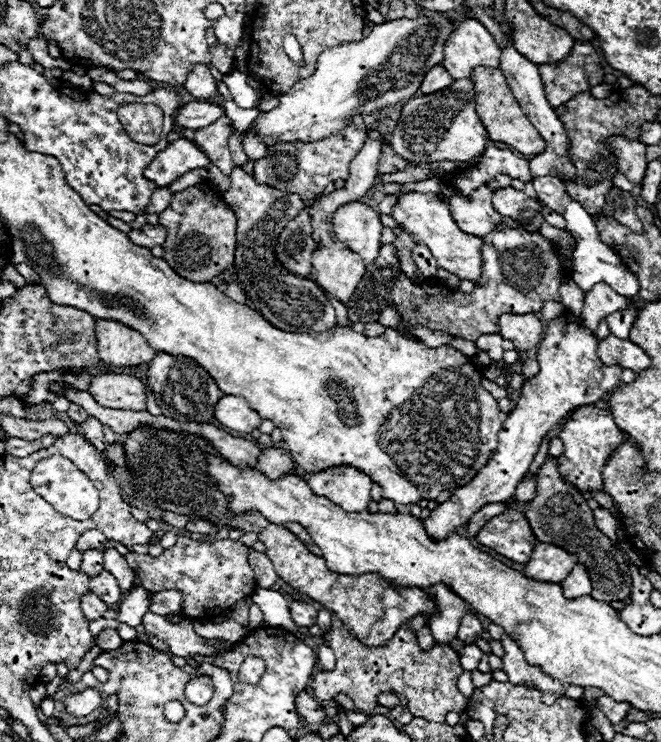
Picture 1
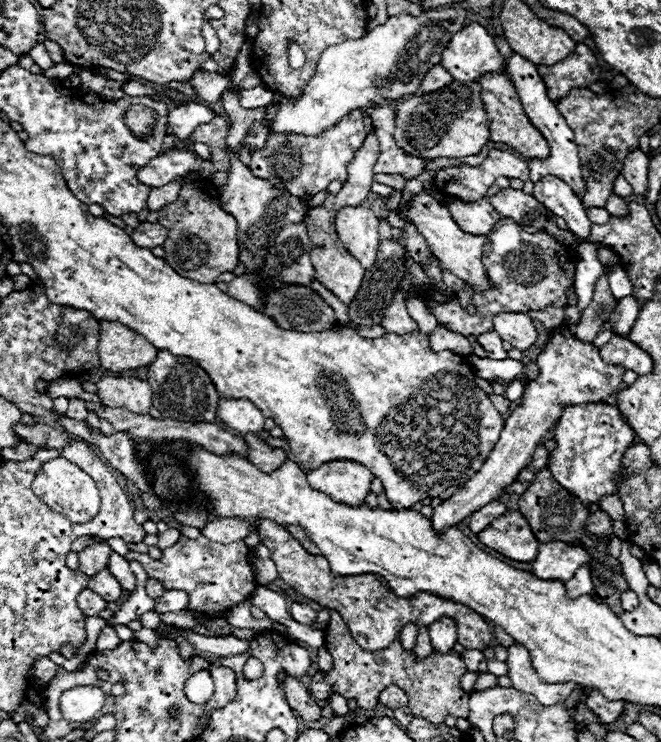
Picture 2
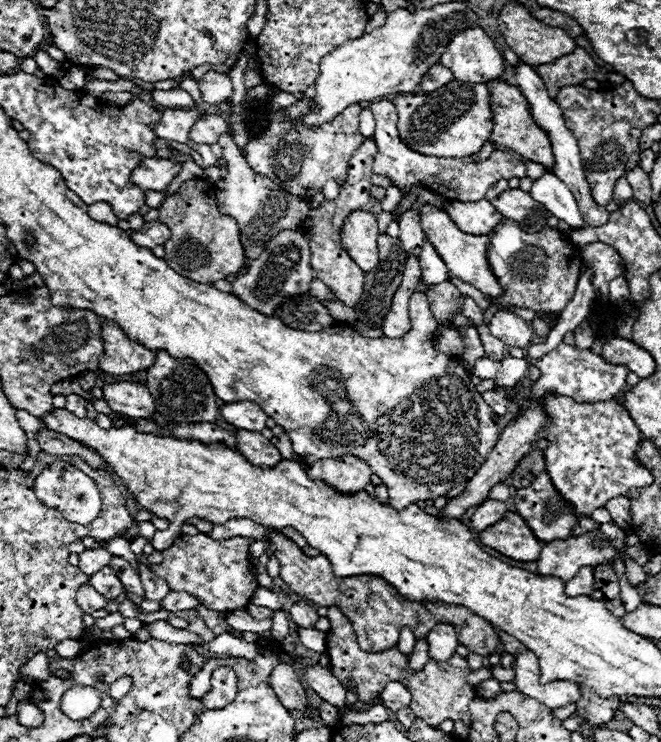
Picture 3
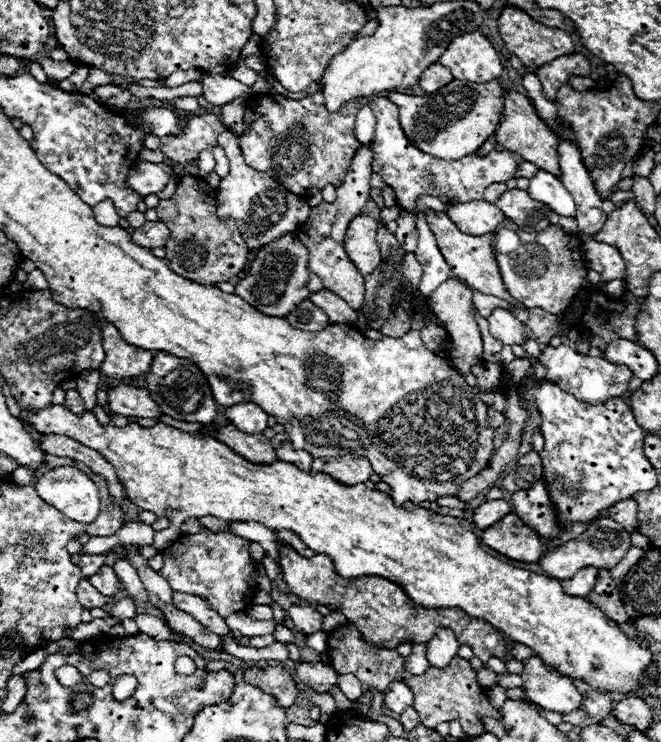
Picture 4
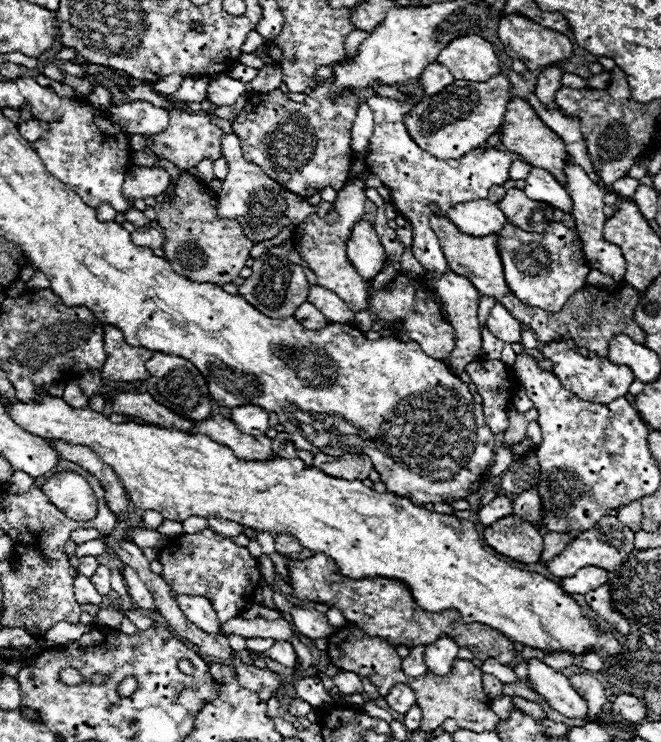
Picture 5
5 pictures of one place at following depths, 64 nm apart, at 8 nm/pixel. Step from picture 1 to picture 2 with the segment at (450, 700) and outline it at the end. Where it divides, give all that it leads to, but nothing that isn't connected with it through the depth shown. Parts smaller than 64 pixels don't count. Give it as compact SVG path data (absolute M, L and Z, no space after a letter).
M330 610L330 622L326 630L326 648L332 654L334 666L328 672L318 672L312 676L308 690L316 700L326 700L332 688L344 698L356 698L360 708L374 710L374 704L378 702L378 694L386 686L396 684L402 690L406 690L410 698L410 710L416 718L424 718L432 724L442 724L446 716L468 718L470 694L460 688L460 678L468 672L468 668L454 650L446 656L430 654L430 658L424 658L422 662L418 662L414 654L404 652L400 646L400 640L396 640L390 648L366 652L356 644L356 640L352 638L348 630L348 624L342 620L342 616L336 610Z

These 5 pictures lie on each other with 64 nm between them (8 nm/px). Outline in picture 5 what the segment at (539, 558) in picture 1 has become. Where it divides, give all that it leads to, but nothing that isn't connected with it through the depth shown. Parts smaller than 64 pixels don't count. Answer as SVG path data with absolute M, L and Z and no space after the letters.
M606 516L596 522L594 530L586 530L586 534L580 534L578 538L574 538L558 558L546 564L546 568L560 578L574 576L580 568L586 568L586 566L598 566L614 572L632 554L632 550L634 550L634 532L626 524L622 524L618 518Z

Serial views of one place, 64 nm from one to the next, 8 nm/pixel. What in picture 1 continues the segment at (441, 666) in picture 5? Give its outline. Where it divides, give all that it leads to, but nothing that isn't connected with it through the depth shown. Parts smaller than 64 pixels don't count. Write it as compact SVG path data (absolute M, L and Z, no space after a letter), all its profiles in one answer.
M448 586L430 588L428 594L430 594L430 596L436 600L436 604L438 604L436 616L430 618L428 628L430 628L432 638L434 638L436 644L448 646L448 644L456 638L456 632L458 632L458 626L460 626L460 618L462 618L464 612L468 612L470 608L468 608L460 598L456 598L456 594L452 594Z

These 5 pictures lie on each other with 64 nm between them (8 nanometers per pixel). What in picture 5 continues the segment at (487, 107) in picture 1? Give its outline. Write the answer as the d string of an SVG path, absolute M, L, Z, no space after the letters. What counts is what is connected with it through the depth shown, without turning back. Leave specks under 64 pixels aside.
M512 98L508 102L506 114L504 114L504 122L502 122L502 144L510 150L522 156L524 162L538 166L542 170L550 170L550 174L554 174L554 178L562 184L562 188L566 188L566 172L564 172L564 164L566 164L566 146L562 142L562 138L558 134L554 134L548 126L544 126L544 122L534 114L532 106L524 102L524 98Z

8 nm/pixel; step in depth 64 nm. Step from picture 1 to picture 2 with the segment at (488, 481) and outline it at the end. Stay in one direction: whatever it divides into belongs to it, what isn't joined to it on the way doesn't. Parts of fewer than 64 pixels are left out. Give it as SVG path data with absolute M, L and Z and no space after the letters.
M558 328L554 332L554 340L536 358L536 364L540 368L538 378L526 384L520 406L506 418L504 430L500 432L500 440L496 442L494 450L488 454L482 470L474 474L474 478L470 478L470 482L466 482L452 498L448 498L438 508L434 508L432 526L436 532L442 532L446 526L460 524L474 510L486 506L486 502L498 500L502 488L510 486L516 480L518 472L530 462L544 434L558 422L562 404L600 402L626 388L622 380L626 370L622 366L610 366L602 362L598 348L594 350L592 344L584 344L574 336L570 336L568 328Z

